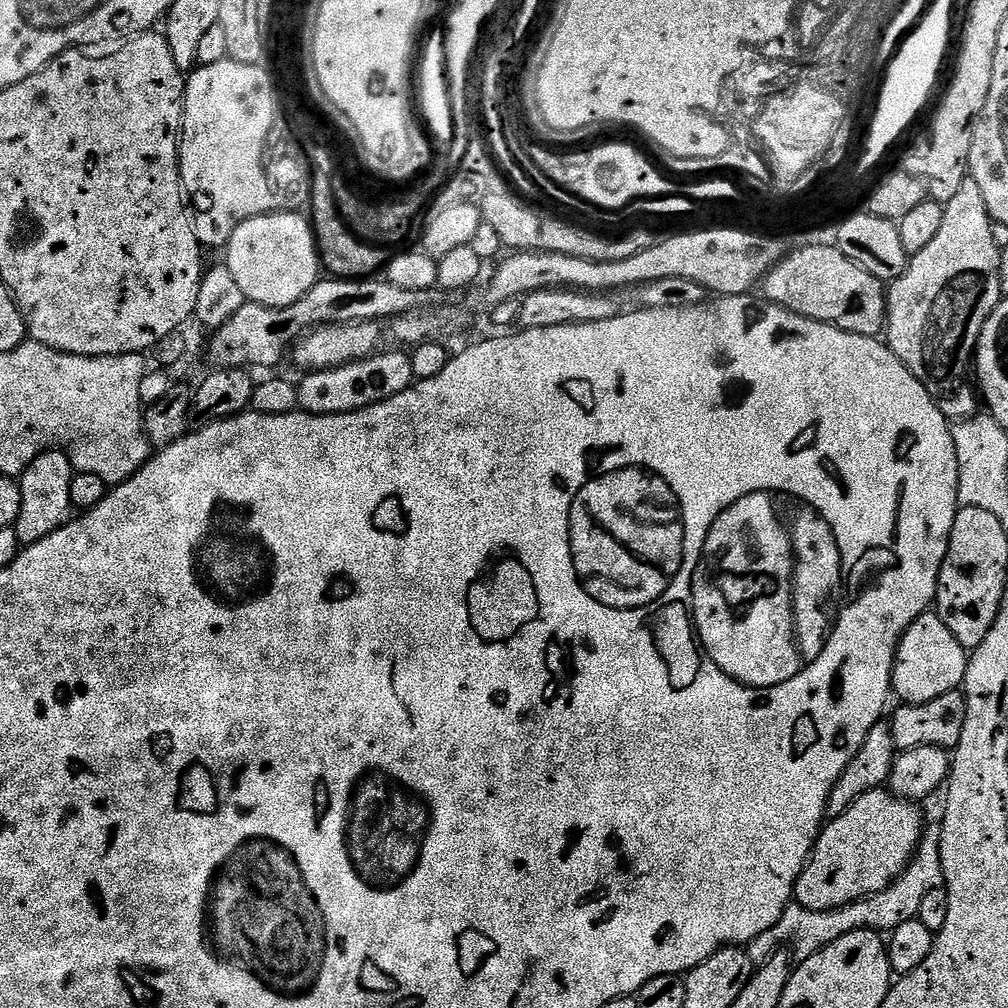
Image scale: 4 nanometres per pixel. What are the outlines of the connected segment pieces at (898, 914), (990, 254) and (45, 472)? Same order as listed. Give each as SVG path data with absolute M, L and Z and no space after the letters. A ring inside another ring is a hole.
M929 827L920 837L916 853L912 855L912 863L905 868L904 873L886 890L878 894L870 894L865 900L855 900L841 908L831 908L828 912L806 910L801 904L789 904L788 909L778 918L778 922L766 934L747 945L746 951L753 965L765 964L772 955L787 946L794 953L797 961L805 960L818 950L830 946L830 942L838 942L842 934L850 934L854 930L875 928L881 933L891 933L893 928L902 926L902 922L917 919L922 902L930 890L944 887L944 871L942 870L942 850L940 849L939 827ZM784 944L789 944L784 945Z
M964 180L958 194L944 205L942 227L936 237L926 250L909 259L907 270L891 281L886 292L886 343L926 386L949 422L970 420L978 412L978 392L970 373L982 326L1002 299L1001 248L993 237L993 223L978 182Z
M44 452L19 477L22 490L22 514L18 514L16 533L21 545L38 543L54 534L63 524L73 519L74 509L70 502L70 482L74 475L72 464L64 452Z

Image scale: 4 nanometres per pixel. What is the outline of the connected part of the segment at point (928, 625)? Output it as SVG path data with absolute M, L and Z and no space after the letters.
M929 610L919 616L904 632L900 645L896 648L896 664L892 668L892 692L897 701L906 704L934 702L942 694L955 692L964 683L968 669L969 653L950 634L946 622Z

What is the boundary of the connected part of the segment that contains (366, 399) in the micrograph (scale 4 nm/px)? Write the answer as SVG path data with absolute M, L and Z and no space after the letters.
M382 350L352 364L307 373L303 377L305 380L296 384L299 407L315 416L333 416L357 412L386 398L394 398L394 394L402 394L402 390L412 387L414 383L412 357L407 351L396 351L400 352Z

